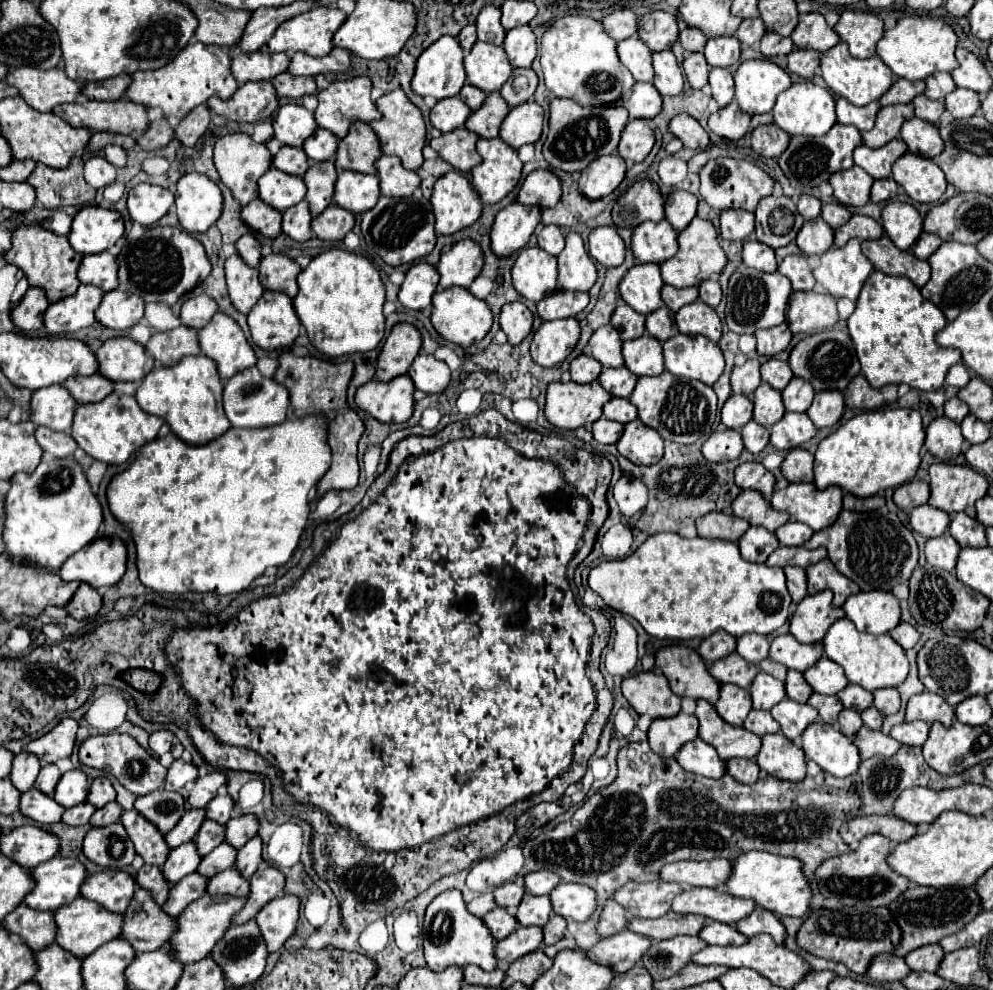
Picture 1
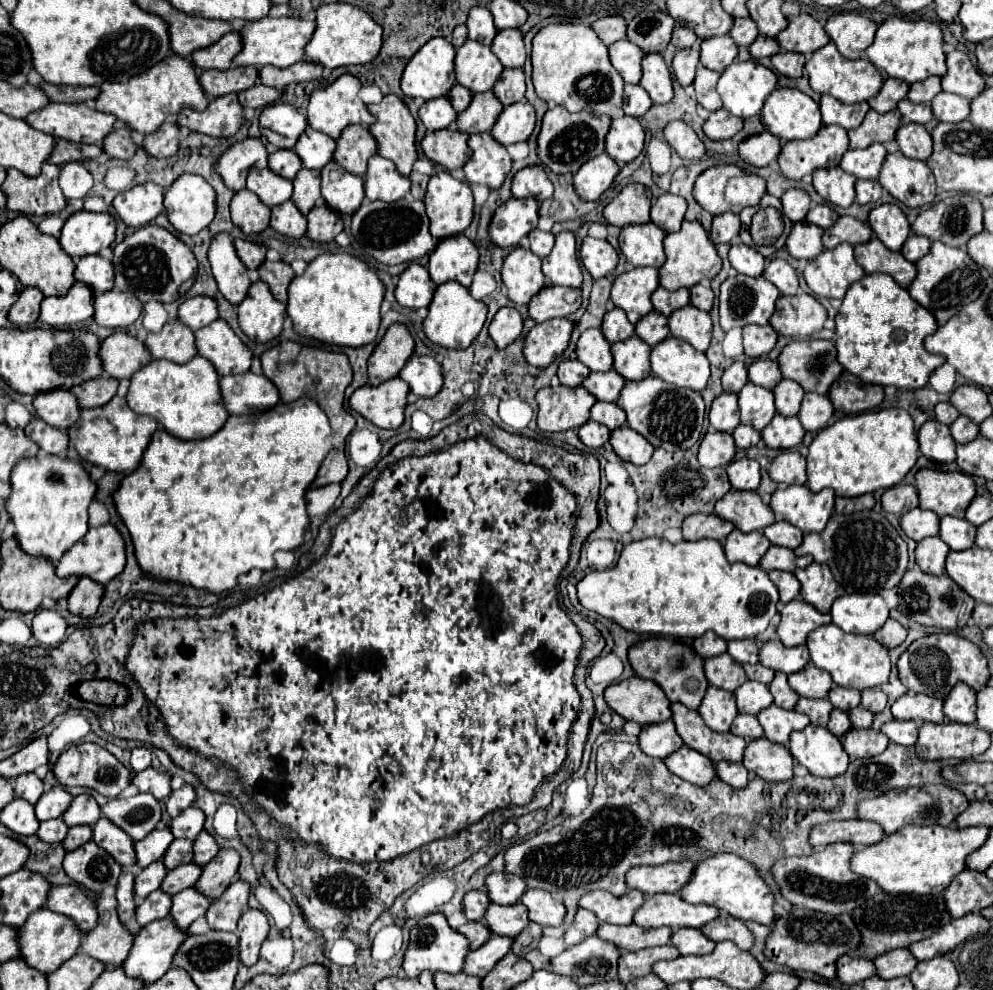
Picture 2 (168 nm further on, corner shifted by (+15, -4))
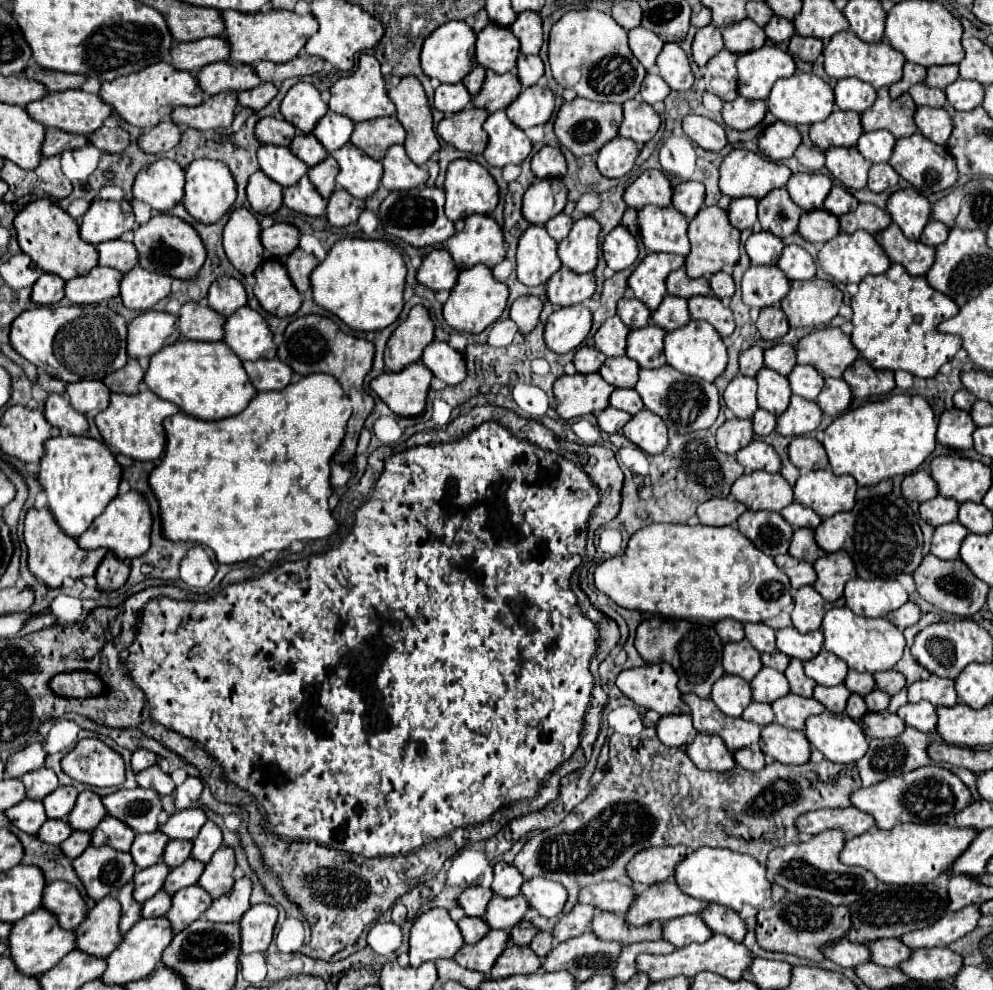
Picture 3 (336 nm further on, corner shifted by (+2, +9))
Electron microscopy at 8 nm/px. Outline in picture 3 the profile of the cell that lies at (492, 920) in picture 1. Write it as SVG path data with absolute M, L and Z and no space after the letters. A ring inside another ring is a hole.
M465 916L457 924L459 924L459 930L461 930L461 934L463 934L467 944L479 942L491 930L483 918L469 918L469 916Z

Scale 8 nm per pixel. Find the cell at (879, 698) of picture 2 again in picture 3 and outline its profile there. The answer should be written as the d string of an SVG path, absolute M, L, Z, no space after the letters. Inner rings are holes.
M887 670L887 672L877 672L873 674L875 682L877 682L877 688L879 690L885 690L889 696L897 694L903 686L905 686L905 676L895 672L895 670Z

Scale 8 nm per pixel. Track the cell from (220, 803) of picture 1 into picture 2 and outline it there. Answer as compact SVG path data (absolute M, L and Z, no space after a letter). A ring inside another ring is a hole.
M190 807L188 811L182 811L176 819L170 823L170 833L174 839L190 839L194 841L196 835L202 831L204 825L204 813L198 807Z

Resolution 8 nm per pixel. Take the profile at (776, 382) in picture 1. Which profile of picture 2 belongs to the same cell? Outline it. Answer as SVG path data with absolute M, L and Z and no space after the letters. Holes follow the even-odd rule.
M756 359L748 365L748 377L754 385L774 389L782 381L782 373L776 361L770 359Z

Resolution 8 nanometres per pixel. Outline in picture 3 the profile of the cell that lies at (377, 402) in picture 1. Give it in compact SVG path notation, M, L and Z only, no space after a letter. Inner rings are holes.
M415 362L401 372L377 376L369 386L397 416L413 418L425 410L431 378L433 374L421 362Z

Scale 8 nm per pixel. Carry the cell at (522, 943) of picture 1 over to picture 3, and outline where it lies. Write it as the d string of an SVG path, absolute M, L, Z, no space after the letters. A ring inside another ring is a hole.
M489 930L489 934L479 940L477 944L465 944L461 952L455 956L457 964L469 970L477 970L483 974L489 974L495 960L501 956L501 952L509 944L509 932L505 930Z

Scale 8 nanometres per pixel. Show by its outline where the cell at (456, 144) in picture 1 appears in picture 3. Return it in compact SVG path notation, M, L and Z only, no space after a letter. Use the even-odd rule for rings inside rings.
M467 108L453 116L443 118L437 124L437 134L453 148L467 154L483 154L487 146L487 132L483 130L483 122L487 112L483 108Z

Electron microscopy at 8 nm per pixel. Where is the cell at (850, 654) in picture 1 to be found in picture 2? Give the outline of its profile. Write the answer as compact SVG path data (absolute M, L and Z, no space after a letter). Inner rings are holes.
M828 623L812 631L812 635L808 635L808 649L810 649L812 663L828 671L832 675L832 681L840 687L852 687L864 691L870 687L880 687L888 681L890 675L888 649L882 643L878 643L872 635L864 637L864 635L844 633L834 623Z

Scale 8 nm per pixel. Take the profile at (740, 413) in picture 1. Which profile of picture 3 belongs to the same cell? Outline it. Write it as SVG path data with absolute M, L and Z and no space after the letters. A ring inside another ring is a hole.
M735 376L723 398L727 408L735 414L735 418L751 418L757 410L757 400L755 400L755 390L757 390L757 382L755 378L749 376Z

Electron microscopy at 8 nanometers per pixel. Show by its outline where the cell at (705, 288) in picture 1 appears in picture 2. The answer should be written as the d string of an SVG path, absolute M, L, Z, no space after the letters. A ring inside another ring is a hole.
M700 283L694 285L690 289L690 305L698 307L702 311L710 311L712 305L714 305L714 293L712 293L712 289L706 287L706 285L700 285Z

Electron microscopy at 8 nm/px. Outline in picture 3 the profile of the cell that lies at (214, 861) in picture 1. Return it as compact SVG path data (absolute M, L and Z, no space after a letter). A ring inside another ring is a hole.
M187 858L181 866L177 866L177 868L173 868L173 870L169 872L169 876L167 876L163 888L165 888L169 894L175 894L175 892L181 890L181 888L187 888L187 886L191 886L191 884L197 884L199 876L203 874L203 868L205 868L203 862L197 862L195 858Z

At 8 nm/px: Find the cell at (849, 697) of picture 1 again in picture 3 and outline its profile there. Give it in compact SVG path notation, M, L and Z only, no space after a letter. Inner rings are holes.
M849 670L847 678L845 678L845 688L849 688L853 694L869 694L875 688L875 680L871 674L863 674L863 672L855 672Z

